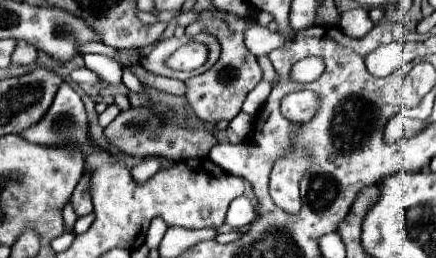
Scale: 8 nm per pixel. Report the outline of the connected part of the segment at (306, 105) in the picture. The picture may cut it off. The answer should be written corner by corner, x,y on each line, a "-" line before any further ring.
292,92
281,101
281,112
290,122
304,124
316,114
316,94
314,92

